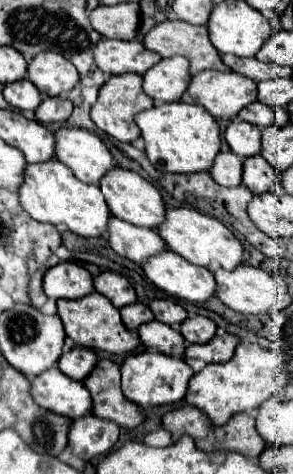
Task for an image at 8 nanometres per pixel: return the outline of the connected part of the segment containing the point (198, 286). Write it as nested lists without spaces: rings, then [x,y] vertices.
[[[162,250],[148,258],[142,266],[146,278],[164,292],[188,300],[206,302],[214,296],[214,276],[204,266],[194,266],[184,258],[178,258],[172,250]]]

